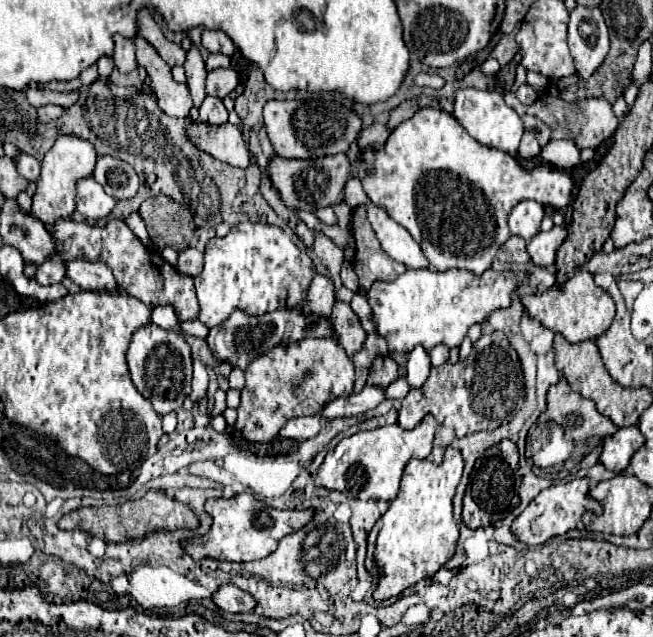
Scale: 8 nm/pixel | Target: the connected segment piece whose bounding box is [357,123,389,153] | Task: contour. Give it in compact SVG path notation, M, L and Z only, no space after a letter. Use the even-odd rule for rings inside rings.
M375 123L375 125L367 127L367 129L361 133L361 137L357 139L357 143L359 143L359 153L363 153L369 145L383 145L387 137L389 137L389 129L387 129L385 125Z

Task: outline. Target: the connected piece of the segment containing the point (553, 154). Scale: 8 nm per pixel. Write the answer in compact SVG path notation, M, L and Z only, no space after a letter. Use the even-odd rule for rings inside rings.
M571 139L549 141L541 149L541 161L549 163L553 167L559 167L559 169L571 169L579 163L579 153L581 153L581 149Z

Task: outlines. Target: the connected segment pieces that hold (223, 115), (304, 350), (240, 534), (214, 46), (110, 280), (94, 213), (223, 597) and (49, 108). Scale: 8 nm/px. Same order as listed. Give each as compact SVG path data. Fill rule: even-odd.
M205 97L203 105L199 107L199 123L207 125L223 125L227 123L227 109L219 97Z
M335 337L303 339L285 347L279 345L269 353L255 357L245 369L245 387L241 391L241 405L237 407L239 417L235 429L247 441L269 443L277 439L289 419L319 415L329 401L351 395L353 383L353 363Z
M245 491L241 495L235 495L231 499L207 499L205 511L211 515L213 523L207 535L185 539L181 547L193 557L193 559L219 559L219 561L255 561L263 559L269 553L273 553L279 545L279 541L291 533L291 521L289 511L279 511L273 507L263 505L251 491ZM259 513L265 513L267 519L263 525L255 525L255 519Z
M203 31L201 43L209 53L223 53L223 55L233 55L235 45L233 41L223 33L223 31Z
M71 259L71 261L65 261L63 265L67 271L67 277L85 291L117 289L117 281L105 263L87 261L87 259Z
M85 177L77 183L77 211L85 219L107 217L115 209L115 203L117 201L107 195L93 177Z
M223 585L219 587L211 601L221 607L223 611L229 611L229 613L249 613L253 607L255 607L255 601L249 593L241 591L239 587L235 585Z
M43 105L43 107L37 109L37 115L39 115L39 121L41 123L49 123L49 121L57 119L63 113L65 113L65 109L59 107L59 105Z

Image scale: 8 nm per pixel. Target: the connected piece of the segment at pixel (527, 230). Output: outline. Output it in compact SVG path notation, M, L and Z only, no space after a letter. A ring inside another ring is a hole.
M521 201L513 207L509 215L511 235L519 235L525 241L533 239L539 233L539 225L543 219L543 205L535 201Z

